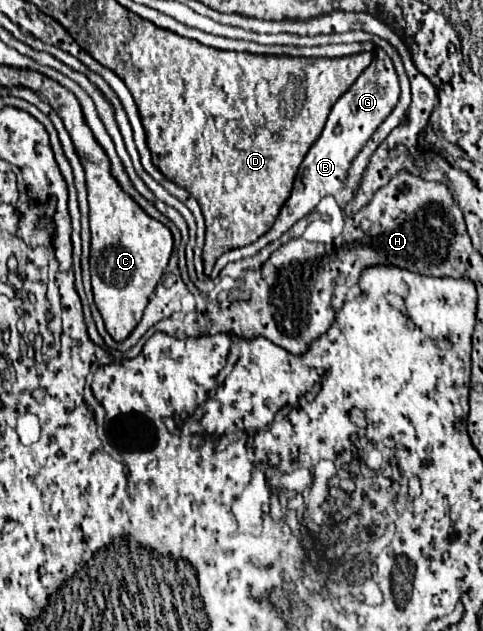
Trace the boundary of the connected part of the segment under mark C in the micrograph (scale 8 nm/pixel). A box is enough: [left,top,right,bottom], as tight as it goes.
[18,70,172,342]

